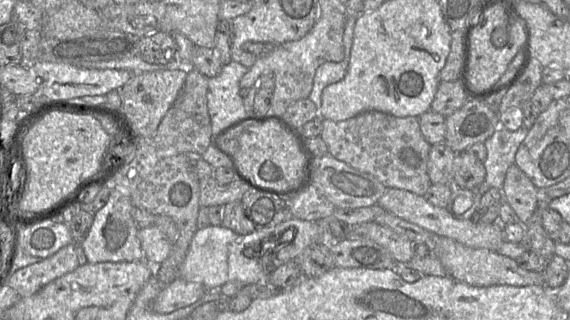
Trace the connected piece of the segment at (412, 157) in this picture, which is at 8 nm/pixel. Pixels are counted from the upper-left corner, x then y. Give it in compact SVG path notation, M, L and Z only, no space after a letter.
M366 111L344 121L322 119L320 137L327 145L328 154L373 175L387 188L424 196L432 184L427 172L431 144L422 135L416 116L397 117L380 111Z

